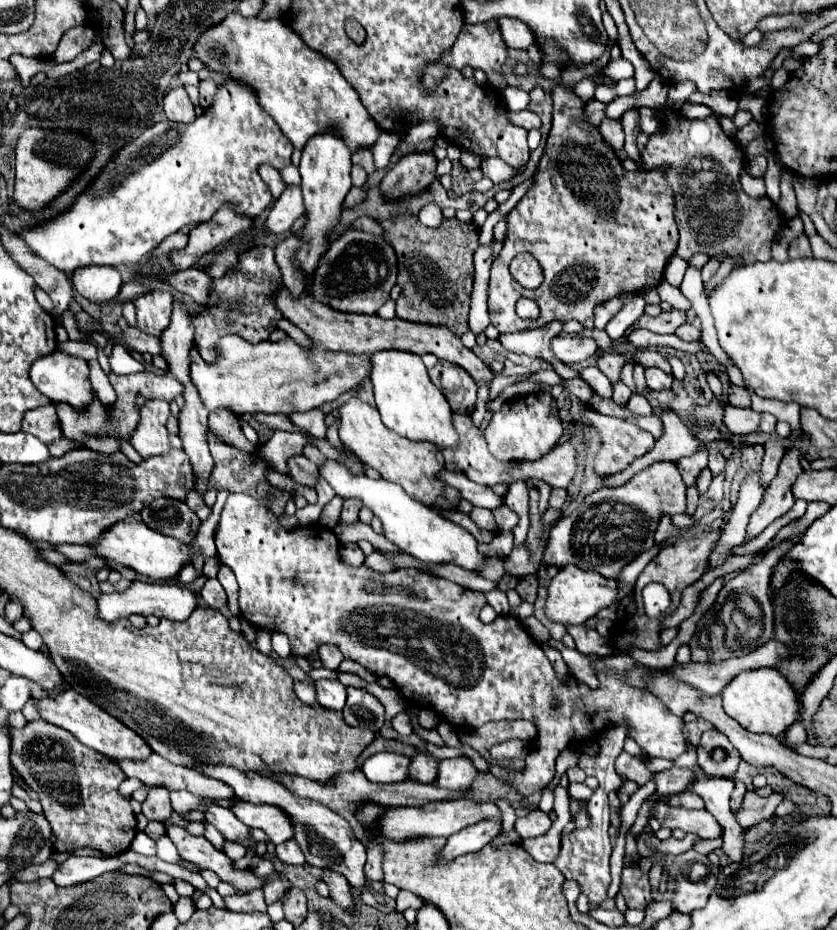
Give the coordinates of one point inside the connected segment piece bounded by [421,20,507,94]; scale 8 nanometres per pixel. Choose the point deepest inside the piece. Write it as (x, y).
(481, 45)

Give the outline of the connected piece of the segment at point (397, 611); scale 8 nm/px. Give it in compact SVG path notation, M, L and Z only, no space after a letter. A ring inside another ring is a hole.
M231 494L225 502L219 528L215 532L215 544L219 560L229 566L239 584L239 616L253 624L255 628L267 628L271 632L283 632L289 636L291 652L297 656L311 656L319 652L319 646L331 644L337 646L347 660L355 660L377 676L387 676L395 682L397 690L409 700L421 706L429 706L439 714L441 720L449 722L455 728L479 728L493 720L531 720L537 726L537 738L525 756L525 766L521 770L509 770L501 764L491 764L489 772L511 784L521 796L531 796L543 790L555 776L555 758L561 750L569 746L579 746L589 736L597 736L609 726L625 726L627 736L633 738L643 750L645 756L659 756L667 760L675 760L675 756L683 754L685 734L683 734L683 718L671 714L671 710L647 688L635 688L627 684L627 672L635 668L651 670L651 672L667 672L679 682L697 688L705 696L719 694L731 676L737 676L749 668L777 668L777 662L787 656L787 648L769 640L765 646L743 658L731 658L725 662L687 662L673 664L669 668L649 668L633 660L629 654L611 654L603 660L593 660L591 666L599 678L599 688L589 688L585 682L575 676L567 676L559 680L553 664L543 654L541 646L525 634L521 622L513 616L499 616L491 624L483 624L479 620L479 610L485 604L483 594L467 590L455 582L435 578L423 574L415 568L403 568L389 574L375 572L361 566L351 566L341 558L341 544L333 530L327 526L297 526L295 530L279 528L277 520L261 508L259 500L245 494ZM367 580L385 580L389 582L387 594L367 594L363 586ZM403 588L413 590L417 596L403 594Z

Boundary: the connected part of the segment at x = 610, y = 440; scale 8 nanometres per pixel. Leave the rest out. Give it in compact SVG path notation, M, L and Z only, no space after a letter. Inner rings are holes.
M585 406L581 410L581 416L589 422L589 426L599 434L601 438L601 448L599 448L599 456L595 458L595 466L593 466L593 472L597 476L607 476L607 474L617 474L621 472L623 468L627 468L633 460L645 456L653 446L655 446L655 440L649 432L637 428L635 424L623 420L623 418L617 418L617 416L603 416L599 414L597 410L593 410L591 406Z

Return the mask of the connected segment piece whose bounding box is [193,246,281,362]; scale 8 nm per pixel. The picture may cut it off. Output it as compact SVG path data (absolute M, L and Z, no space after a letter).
M253 246L239 256L239 262L233 270L229 270L223 280L213 280L213 292L209 300L209 312L201 316L193 316L195 322L195 344L201 350L203 360L215 360L215 344L225 334L239 334L245 340L257 344L271 336L277 328L277 320L281 312L275 308L269 292L281 284L281 272L275 264L273 248L269 246Z

